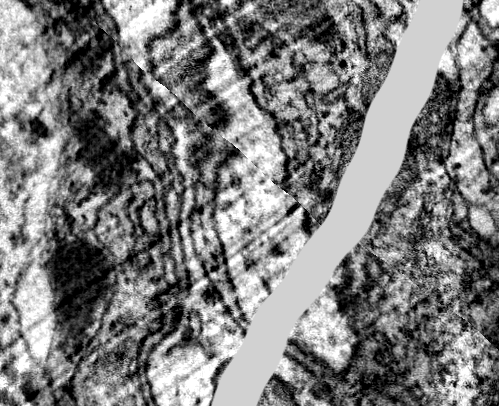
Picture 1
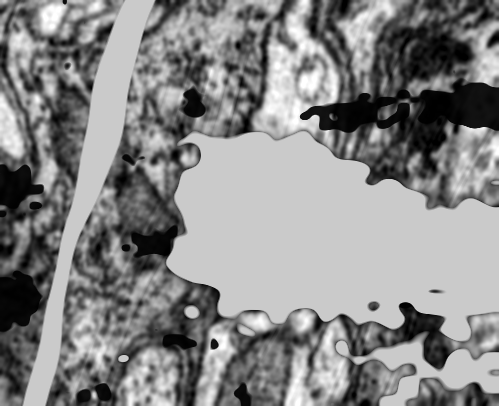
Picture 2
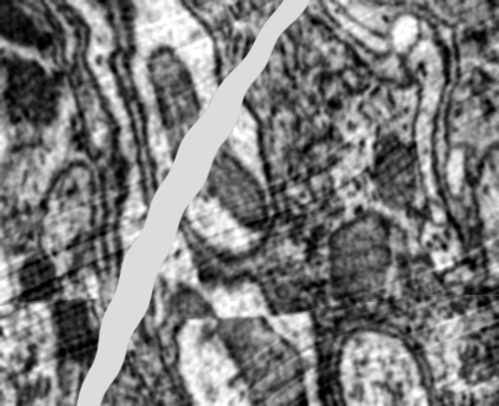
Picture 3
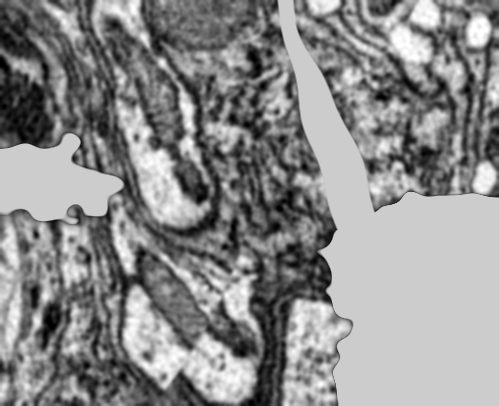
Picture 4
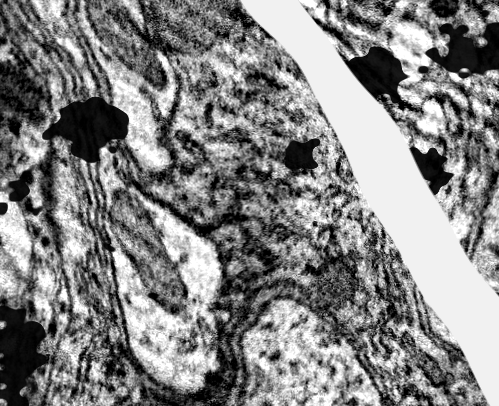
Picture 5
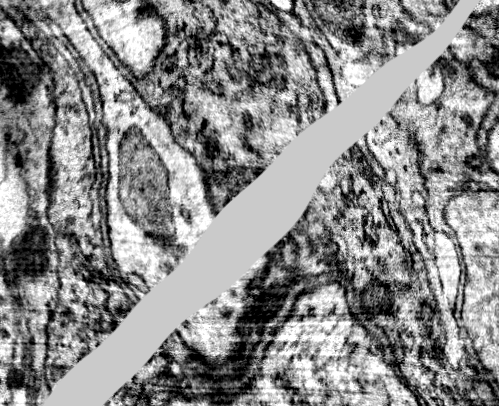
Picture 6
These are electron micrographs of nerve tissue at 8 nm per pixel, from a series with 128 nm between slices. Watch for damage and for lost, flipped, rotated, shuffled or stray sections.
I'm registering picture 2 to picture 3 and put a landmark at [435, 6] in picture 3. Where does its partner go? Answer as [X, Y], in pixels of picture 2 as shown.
[22, 7]

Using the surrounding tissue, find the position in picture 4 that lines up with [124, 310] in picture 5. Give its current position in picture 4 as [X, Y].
[120, 308]

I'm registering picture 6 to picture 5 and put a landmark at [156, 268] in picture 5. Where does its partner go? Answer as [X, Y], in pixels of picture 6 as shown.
[164, 236]

